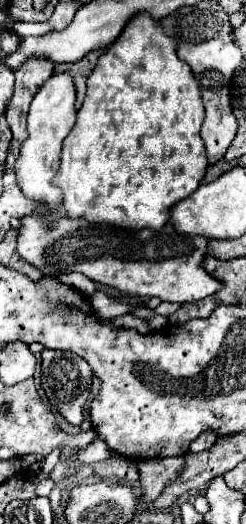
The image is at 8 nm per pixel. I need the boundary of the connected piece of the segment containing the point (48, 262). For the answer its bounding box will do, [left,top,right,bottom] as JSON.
[17,214,221,302]

